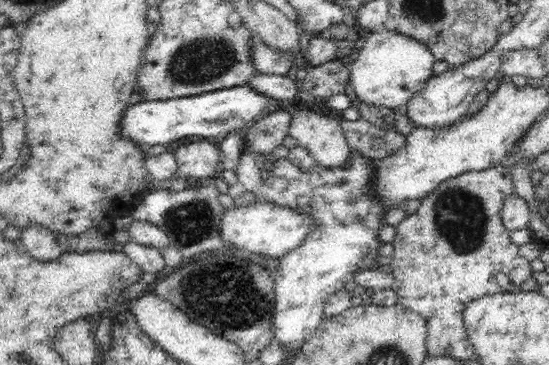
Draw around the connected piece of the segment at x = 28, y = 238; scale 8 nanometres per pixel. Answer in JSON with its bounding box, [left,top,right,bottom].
[18,223,62,262]

